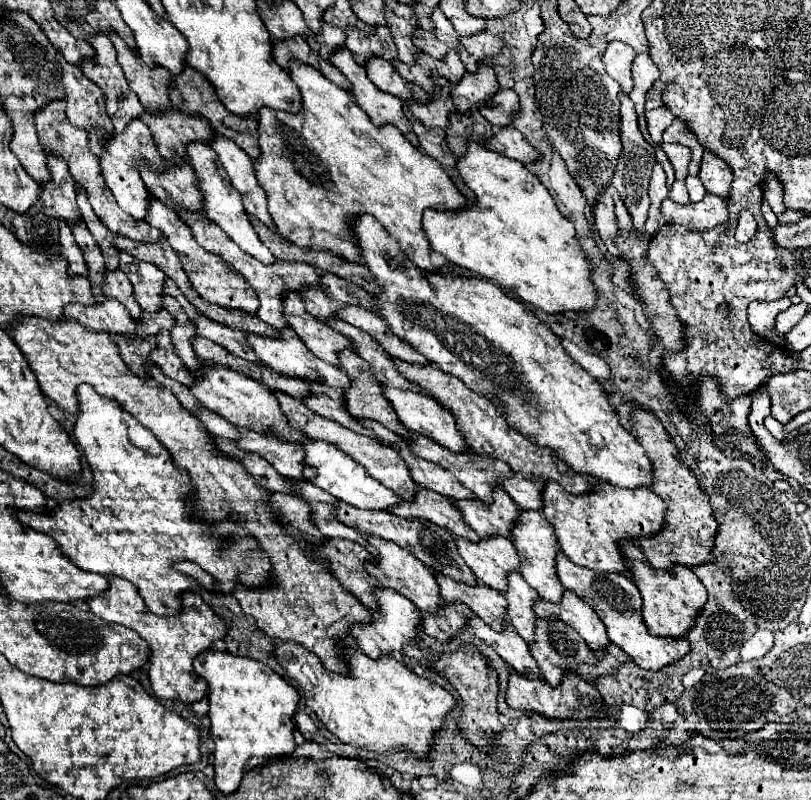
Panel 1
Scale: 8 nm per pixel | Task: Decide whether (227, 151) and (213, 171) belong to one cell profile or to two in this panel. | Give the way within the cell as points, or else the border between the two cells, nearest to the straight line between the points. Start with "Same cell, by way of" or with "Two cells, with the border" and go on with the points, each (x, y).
Two cells, with the border (209, 145), (216, 152), (220, 163), (229, 175), (231, 184), (243, 197), (245, 210), (250, 216)

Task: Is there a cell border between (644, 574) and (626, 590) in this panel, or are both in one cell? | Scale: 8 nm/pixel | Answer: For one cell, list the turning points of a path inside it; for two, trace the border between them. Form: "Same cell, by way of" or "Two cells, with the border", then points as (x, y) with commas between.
Two cells, with the border (629, 574), (630, 579), (632, 579), (641, 593), (642, 615), (648, 631), (653, 636), (664, 637), (664, 639), (687, 639)

